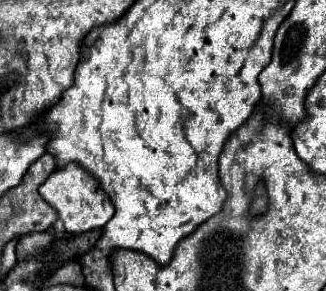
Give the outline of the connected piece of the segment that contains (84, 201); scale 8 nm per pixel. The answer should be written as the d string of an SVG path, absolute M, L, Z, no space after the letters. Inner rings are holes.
M69 163L63 169L51 173L47 181L39 187L39 193L57 211L59 221L63 223L67 233L87 233L93 229L101 229L115 213L109 197L103 193L99 183L81 165L75 163Z

